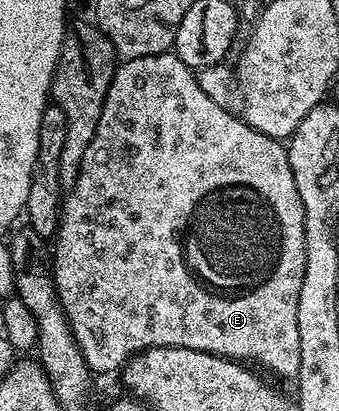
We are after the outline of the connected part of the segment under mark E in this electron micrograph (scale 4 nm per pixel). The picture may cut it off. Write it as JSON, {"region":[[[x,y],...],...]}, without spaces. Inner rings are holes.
{"region":[[[175,52],[146,55],[138,59],[124,59],[116,66],[116,74],[106,91],[98,131],[86,147],[82,167],[74,187],[63,198],[60,225],[56,228],[52,274],[66,319],[74,331],[74,339],[93,374],[123,370],[128,360],[144,349],[154,347],[186,347],[206,351],[230,361],[265,365],[280,377],[295,378],[302,363],[302,339],[298,339],[298,295],[302,291],[302,275],[306,271],[306,231],[304,208],[294,184],[294,171],[290,167],[288,150],[277,138],[262,135],[251,129],[243,116],[231,113],[231,108],[214,103],[198,83],[196,73]],[[196,201],[196,249],[190,254],[192,273],[188,270],[183,248],[176,249],[176,229],[184,225],[188,209]]]}

